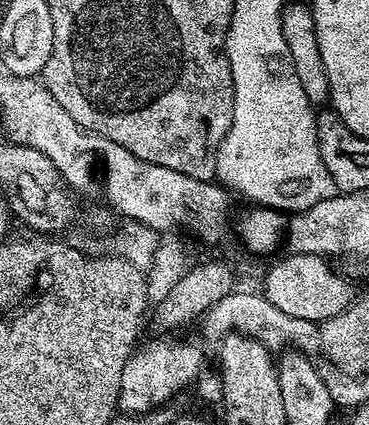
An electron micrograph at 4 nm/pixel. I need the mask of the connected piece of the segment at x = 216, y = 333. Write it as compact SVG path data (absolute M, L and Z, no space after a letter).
M242 289L232 291L209 308L206 314L202 316L202 323L206 337L212 339L212 341L218 341L228 334L243 334L251 339L261 341L270 351L283 351L290 347L301 351L311 359L316 358L315 355L318 352L320 354L323 349L323 344L320 341L320 324L289 316L257 291L255 293L242 291Z

